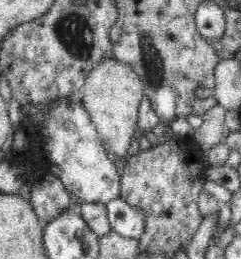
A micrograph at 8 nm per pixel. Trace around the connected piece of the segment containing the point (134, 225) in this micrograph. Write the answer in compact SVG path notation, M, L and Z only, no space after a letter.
M123 198L111 199L105 204L110 228L121 238L139 240L145 229L145 214L140 205L129 205Z

